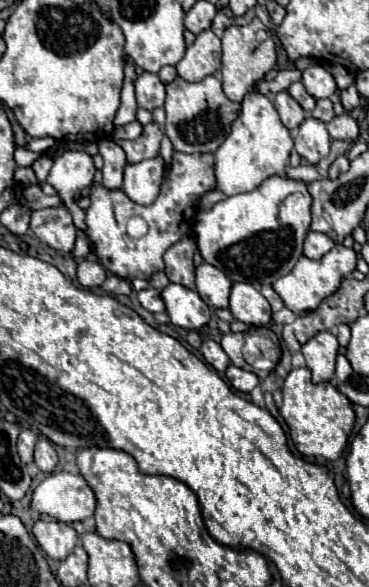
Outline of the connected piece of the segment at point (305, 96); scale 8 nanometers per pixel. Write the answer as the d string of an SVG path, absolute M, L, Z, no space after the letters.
M294 82L294 84L290 84L290 88L288 88L288 94L306 110L306 112L310 112L314 106L316 106L316 100L306 92L306 88L304 88L304 84L302 82Z

